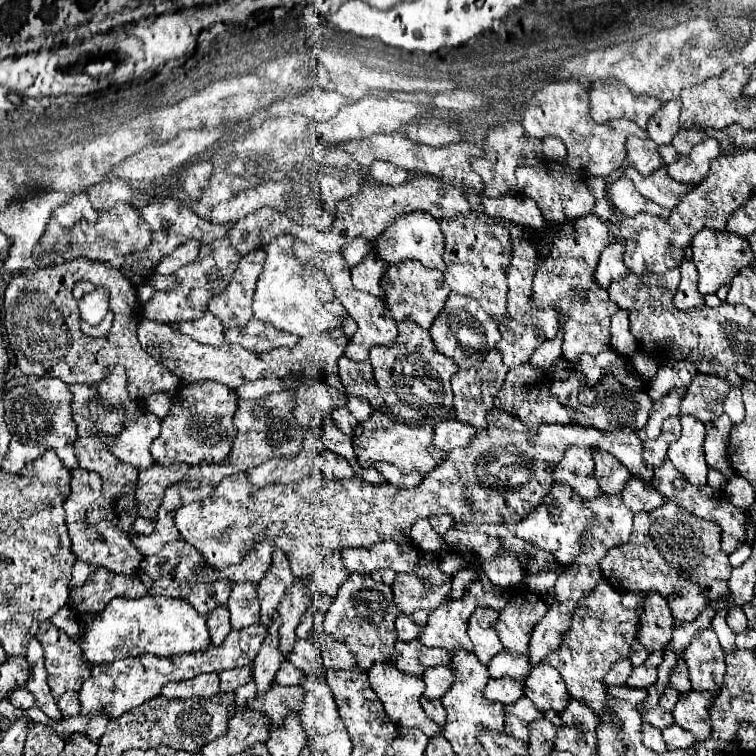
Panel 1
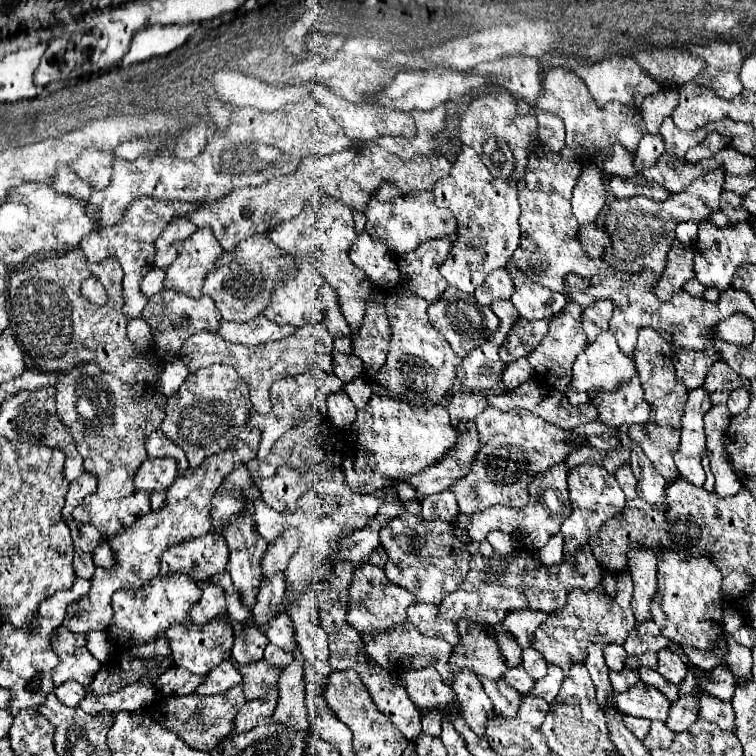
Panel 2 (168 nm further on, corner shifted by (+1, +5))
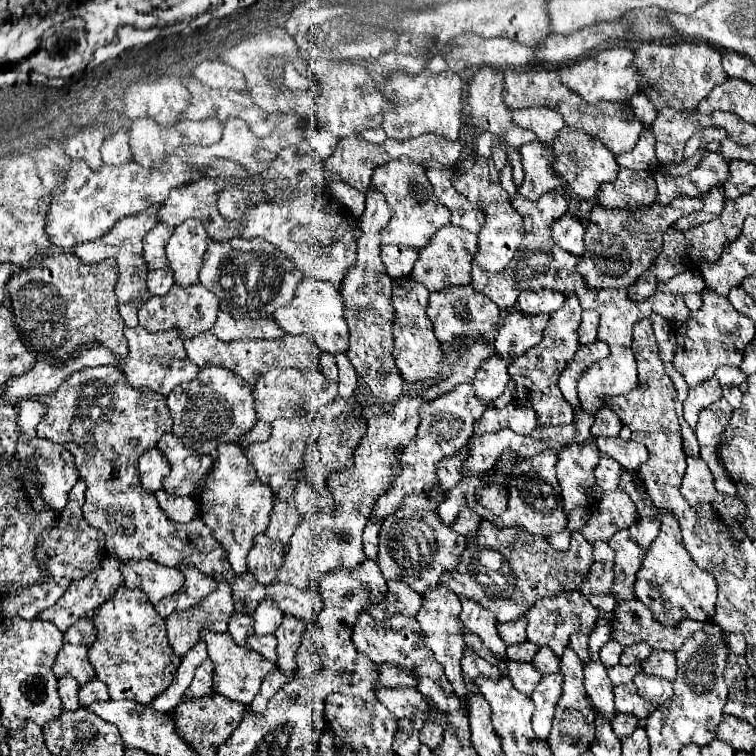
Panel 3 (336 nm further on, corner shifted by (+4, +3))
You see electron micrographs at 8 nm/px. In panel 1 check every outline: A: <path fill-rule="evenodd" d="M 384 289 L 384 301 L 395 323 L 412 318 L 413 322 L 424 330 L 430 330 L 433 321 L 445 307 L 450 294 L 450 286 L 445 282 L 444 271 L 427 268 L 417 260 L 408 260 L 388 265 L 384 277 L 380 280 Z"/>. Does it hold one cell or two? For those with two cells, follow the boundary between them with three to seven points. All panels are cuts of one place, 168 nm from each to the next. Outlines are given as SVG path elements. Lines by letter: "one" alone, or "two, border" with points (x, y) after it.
A: one

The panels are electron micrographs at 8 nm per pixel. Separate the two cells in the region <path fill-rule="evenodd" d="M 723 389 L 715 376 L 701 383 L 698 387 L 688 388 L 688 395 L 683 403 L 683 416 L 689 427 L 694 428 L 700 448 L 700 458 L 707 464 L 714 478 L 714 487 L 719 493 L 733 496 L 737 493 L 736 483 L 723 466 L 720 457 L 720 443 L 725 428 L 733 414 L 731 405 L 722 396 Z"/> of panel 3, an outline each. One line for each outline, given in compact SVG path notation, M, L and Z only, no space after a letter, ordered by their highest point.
M715 376L698 387L688 388L688 395L683 403L683 416L689 427L696 428L701 411L721 399L722 393L722 386Z
M721 396L716 403L701 411L694 428L700 448L700 458L713 475L715 489L721 494L730 496L737 493L737 488L721 461L720 443L732 414L731 405Z

